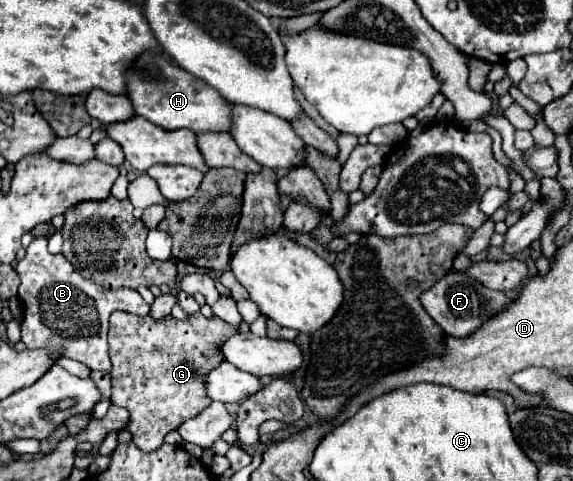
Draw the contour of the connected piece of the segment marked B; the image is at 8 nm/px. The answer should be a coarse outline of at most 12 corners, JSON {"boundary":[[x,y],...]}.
{"boundary":[[34,239],[18,261],[28,349],[112,371],[114,309],[148,315]]}

